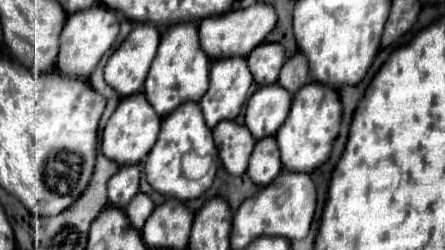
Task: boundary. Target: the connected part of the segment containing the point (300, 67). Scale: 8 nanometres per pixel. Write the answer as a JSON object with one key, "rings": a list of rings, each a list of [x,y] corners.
{"rings":[[[298,51],[284,63],[278,83],[284,89],[288,89],[290,93],[296,93],[296,89],[300,89],[302,85],[308,83],[308,59],[304,57],[304,53]]]}

